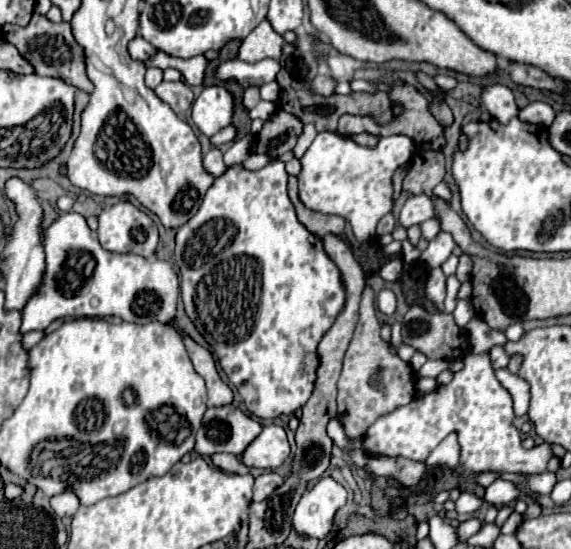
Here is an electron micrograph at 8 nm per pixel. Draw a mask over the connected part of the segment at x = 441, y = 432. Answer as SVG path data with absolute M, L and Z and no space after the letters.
M466 355L464 357L464 369L454 373L452 381L448 385L440 385L434 391L412 399L408 405L394 409L392 413L380 417L364 435L362 439L362 451L370 457L388 455L388 457L408 457L412 461L426 461L430 451L448 435L456 431L458 433L458 445L460 445L460 463L454 469L462 477L474 477L476 473L484 471L496 471L496 473L544 473L548 459L552 457L550 445L542 443L534 449L524 449L520 443L520 433L514 427L514 407L512 407L512 395L498 383L494 377L494 369L490 365L488 355Z

